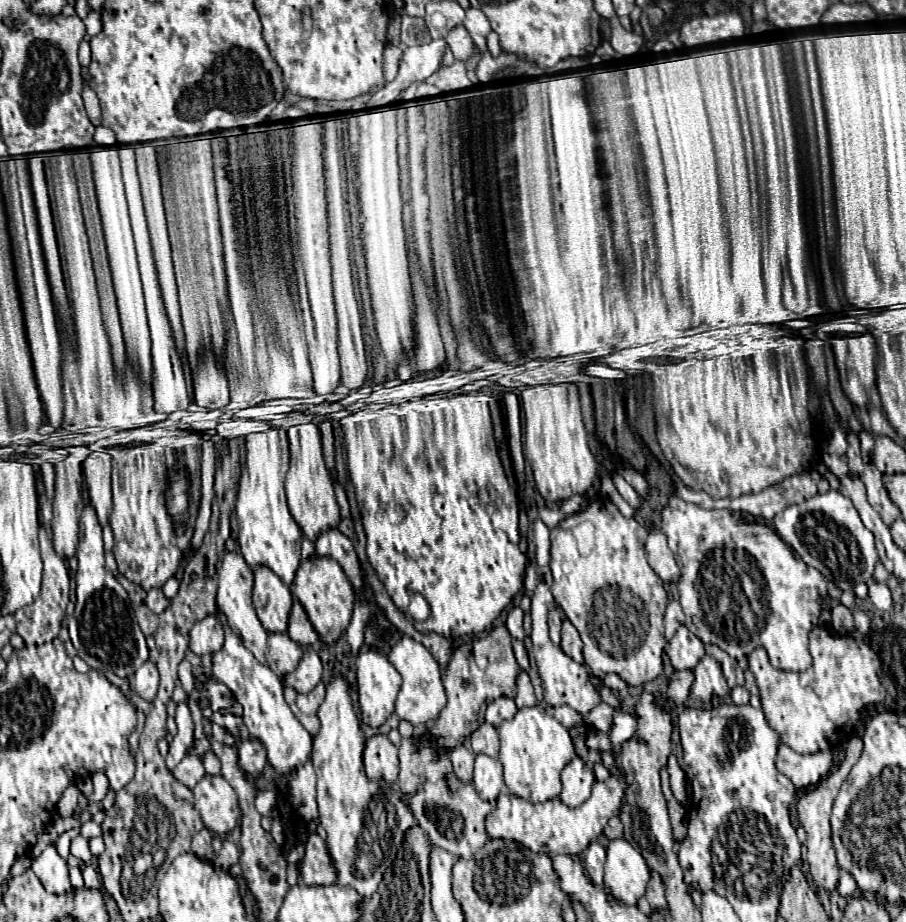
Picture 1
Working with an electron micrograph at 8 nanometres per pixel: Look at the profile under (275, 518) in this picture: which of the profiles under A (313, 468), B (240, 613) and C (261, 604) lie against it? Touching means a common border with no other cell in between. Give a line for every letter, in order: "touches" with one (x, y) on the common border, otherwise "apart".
A: touches (284, 487)
B: touches (245, 561)
C: touches (275, 574)

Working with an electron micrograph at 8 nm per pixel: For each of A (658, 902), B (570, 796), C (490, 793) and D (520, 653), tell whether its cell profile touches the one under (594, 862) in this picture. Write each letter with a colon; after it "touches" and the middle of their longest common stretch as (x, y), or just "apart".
A: apart
B: apart
C: apart
D: apart

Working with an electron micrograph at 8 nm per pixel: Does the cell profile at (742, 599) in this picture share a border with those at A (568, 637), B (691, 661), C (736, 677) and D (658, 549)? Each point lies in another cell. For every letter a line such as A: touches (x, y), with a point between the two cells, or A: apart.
A: apart
B: touches (695, 635)
C: touches (723, 650)
D: touches (671, 551)

